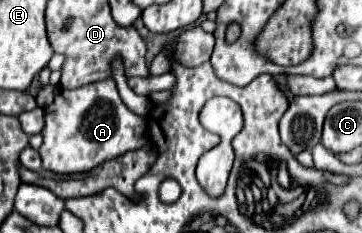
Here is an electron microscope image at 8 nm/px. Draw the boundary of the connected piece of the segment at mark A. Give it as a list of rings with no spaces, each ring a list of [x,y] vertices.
[[[113,78],[91,82],[73,90],[61,90],[55,102],[45,108],[43,146],[39,154],[43,168],[57,174],[87,172],[117,154],[137,150],[149,140],[147,116],[139,116],[125,106]]]

